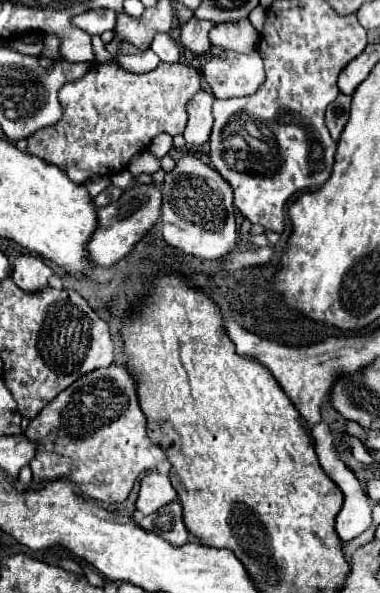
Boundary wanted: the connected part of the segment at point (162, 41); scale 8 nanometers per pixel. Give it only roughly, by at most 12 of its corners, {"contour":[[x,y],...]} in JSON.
{"contour":[[158,33],[150,47],[160,61],[174,63],[180,50],[172,37]]}

